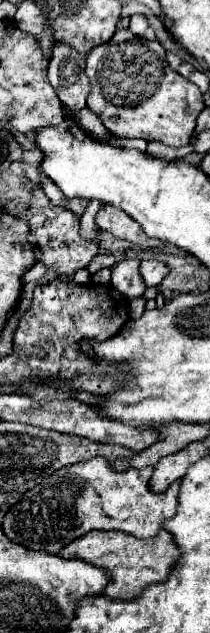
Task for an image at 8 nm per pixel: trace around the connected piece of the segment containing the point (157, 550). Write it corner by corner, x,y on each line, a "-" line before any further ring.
96,530
84,534
82,538
76,538
60,554
64,558
82,558
84,562
106,568
110,572
110,584
106,586
104,596
120,598
120,600
134,600
150,584
164,582
174,570
176,562
180,560
180,550
172,534
168,534
166,530
162,530
158,536
148,540
140,540
120,530

